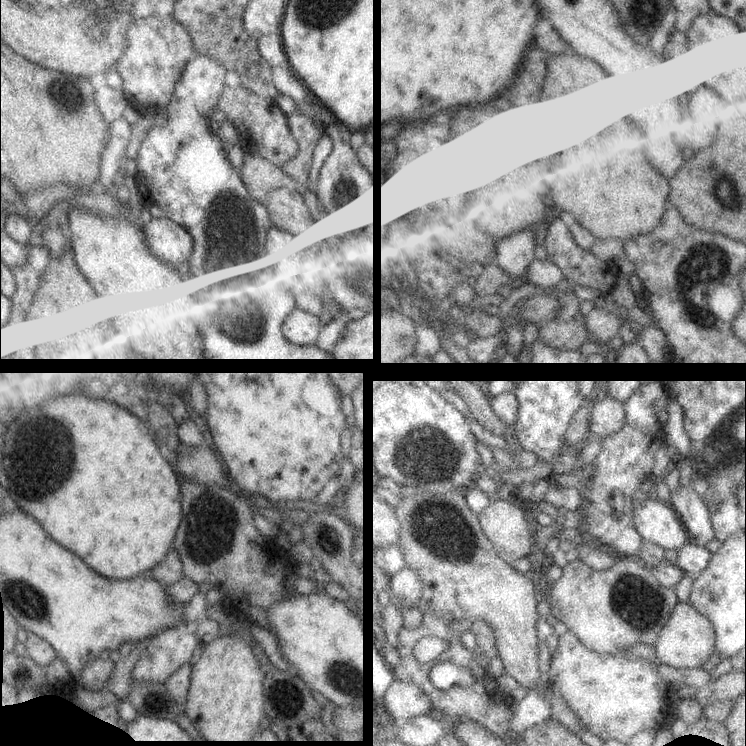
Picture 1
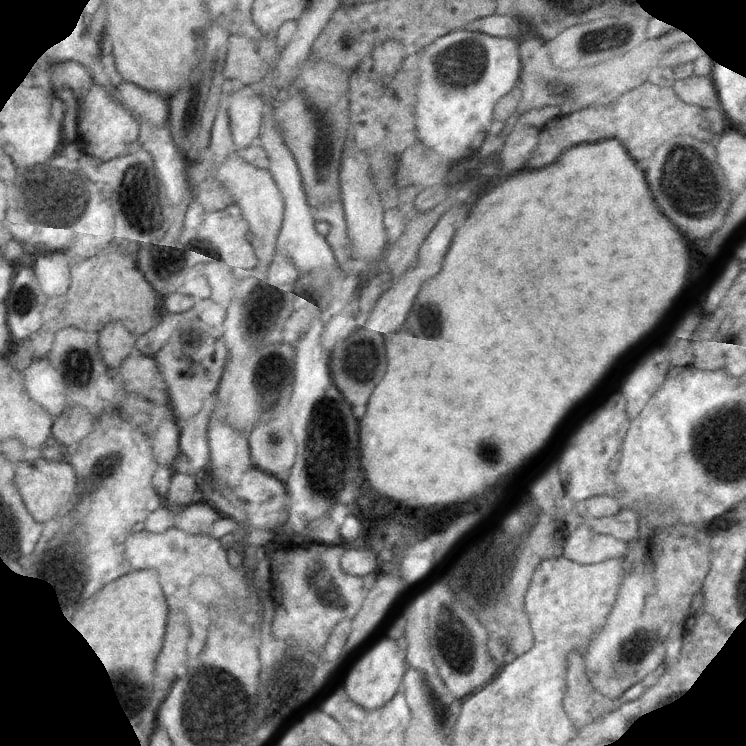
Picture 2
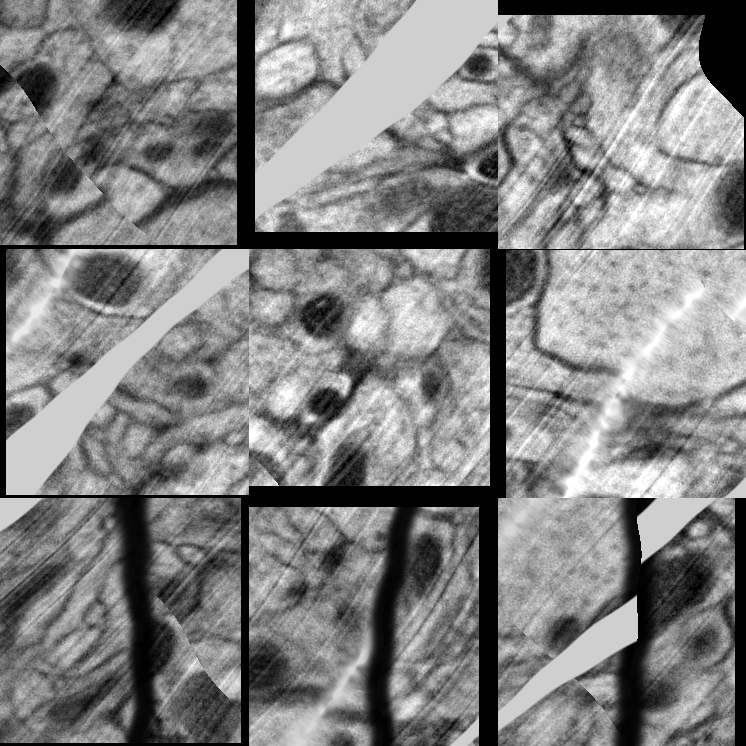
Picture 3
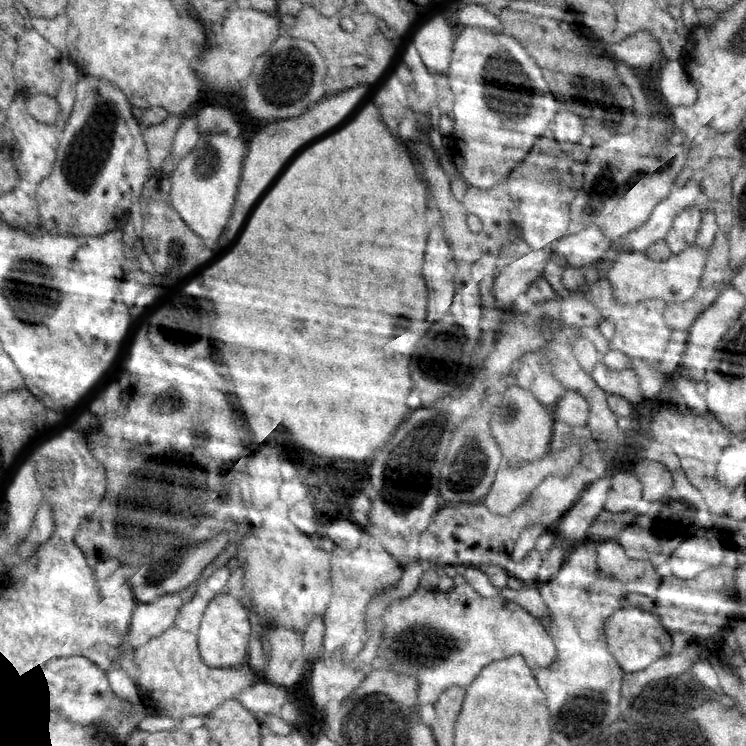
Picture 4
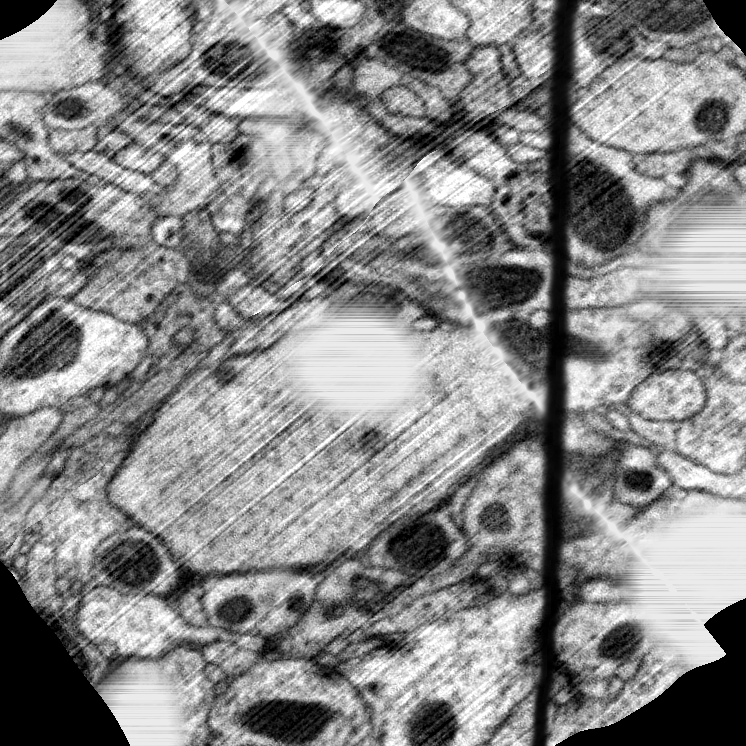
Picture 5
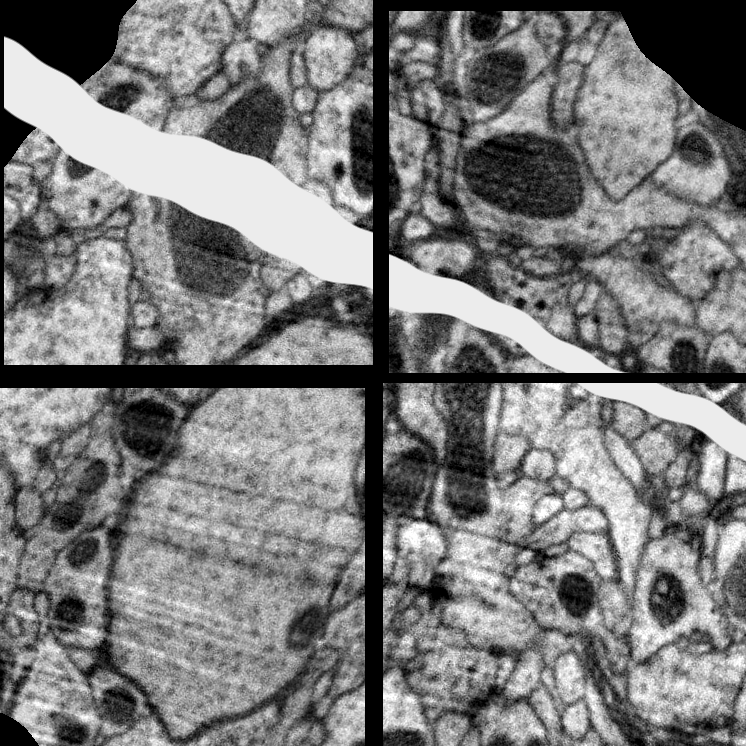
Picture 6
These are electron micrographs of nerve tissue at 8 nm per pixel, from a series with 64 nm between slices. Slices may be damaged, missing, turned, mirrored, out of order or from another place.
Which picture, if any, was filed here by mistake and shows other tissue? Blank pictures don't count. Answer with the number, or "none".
1

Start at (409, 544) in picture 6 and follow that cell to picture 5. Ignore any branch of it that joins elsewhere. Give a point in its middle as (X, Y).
(255, 305)

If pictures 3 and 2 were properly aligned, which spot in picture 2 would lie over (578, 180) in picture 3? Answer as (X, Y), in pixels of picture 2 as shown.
(190, 494)

